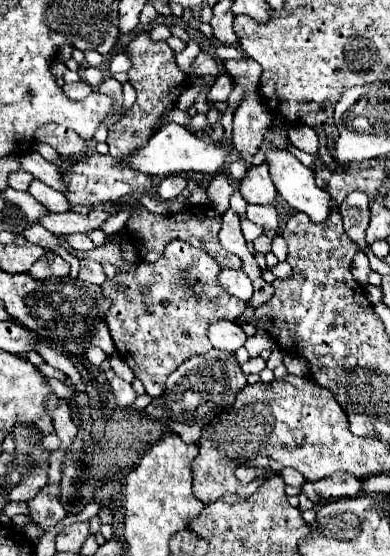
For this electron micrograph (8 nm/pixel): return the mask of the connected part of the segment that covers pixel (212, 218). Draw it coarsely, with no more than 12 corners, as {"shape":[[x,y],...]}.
{"shape":[[190,206],[156,216],[132,212],[126,228],[146,262],[170,240],[204,248],[222,268],[242,268],[218,242],[222,214]]}

